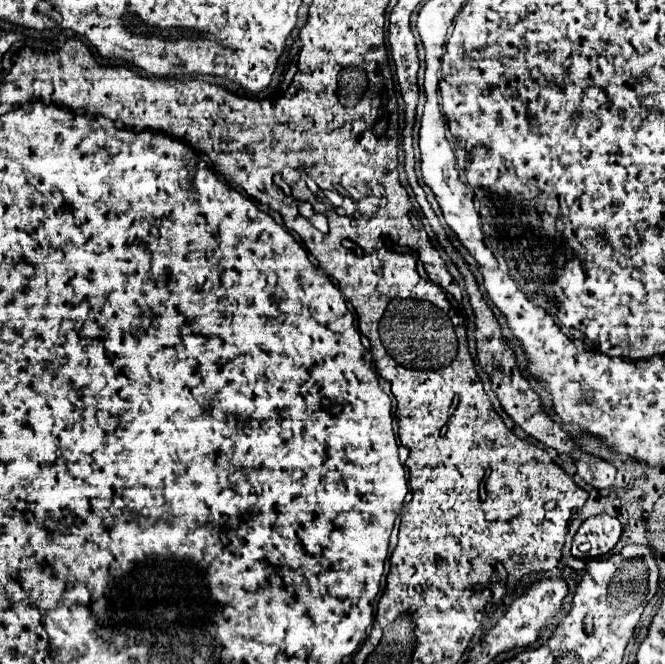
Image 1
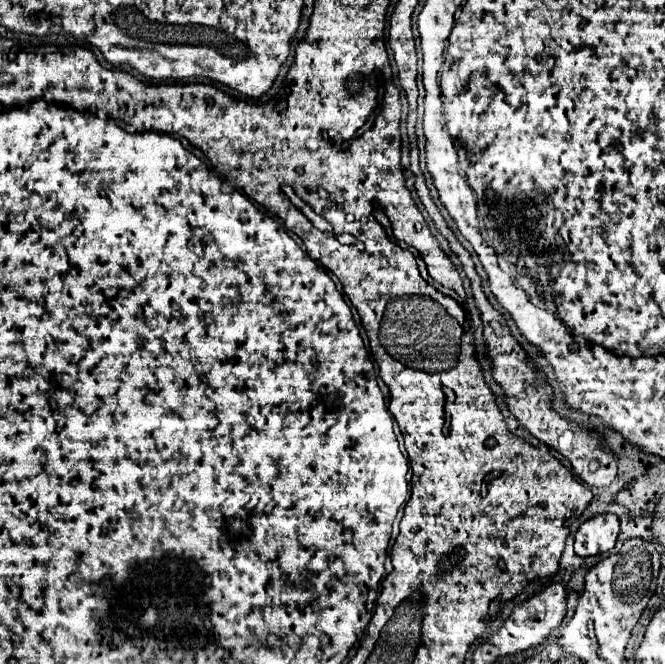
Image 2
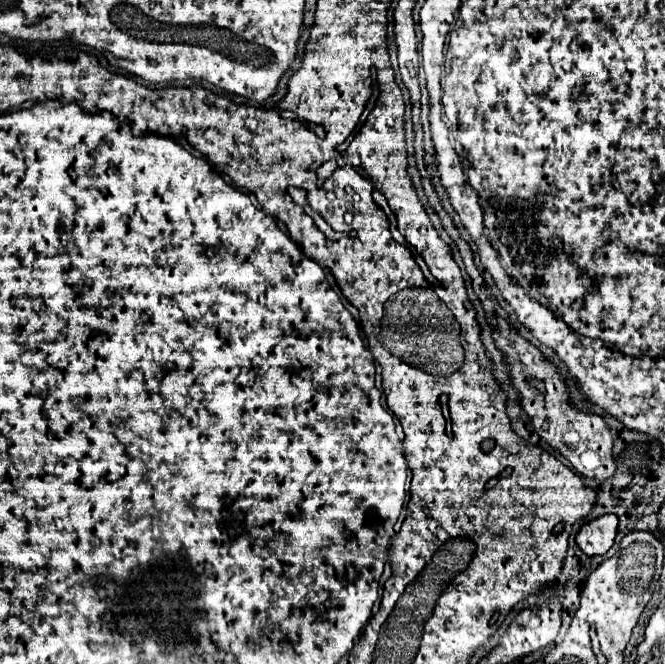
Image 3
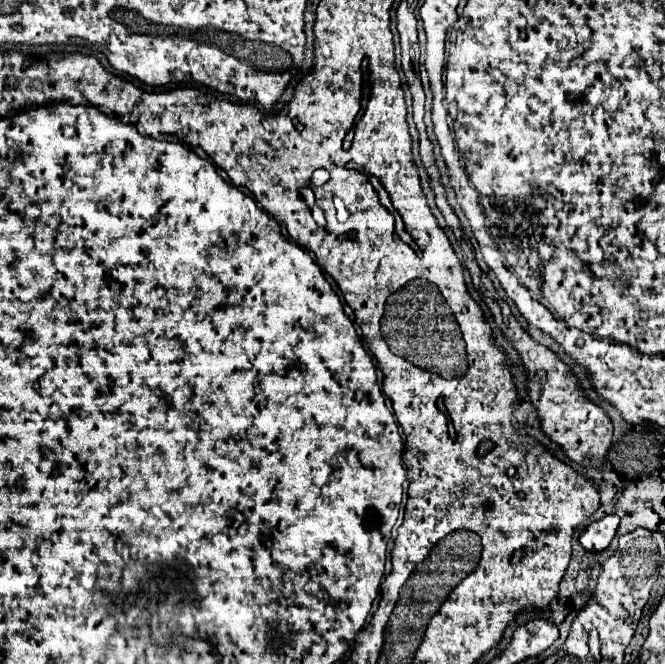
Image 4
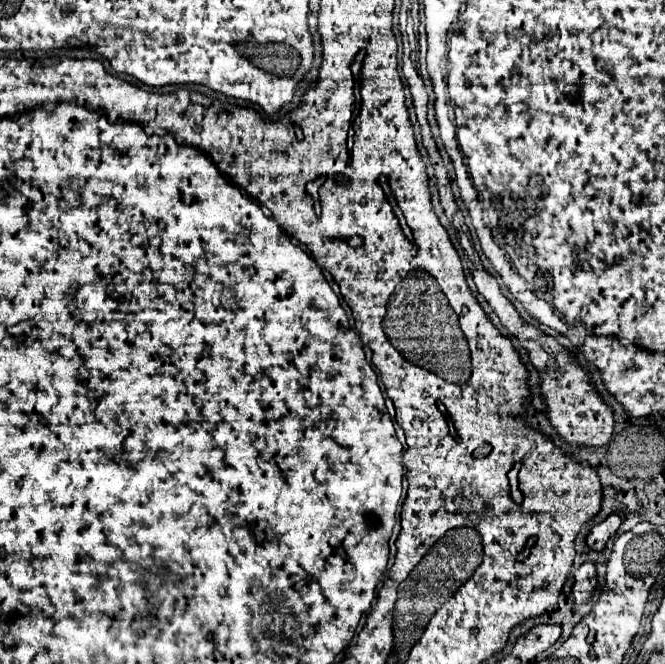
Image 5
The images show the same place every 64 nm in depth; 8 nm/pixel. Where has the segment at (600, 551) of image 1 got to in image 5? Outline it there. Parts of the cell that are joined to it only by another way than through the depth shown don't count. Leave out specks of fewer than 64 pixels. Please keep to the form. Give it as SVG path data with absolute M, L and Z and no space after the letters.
M616 514L616 516L608 516L604 522L592 526L592 530L590 530L588 536L586 536L586 546L588 546L590 550L598 550L598 552L604 550L608 538L614 536L616 530L620 528L620 522L622 522L622 520L620 520L620 516Z

